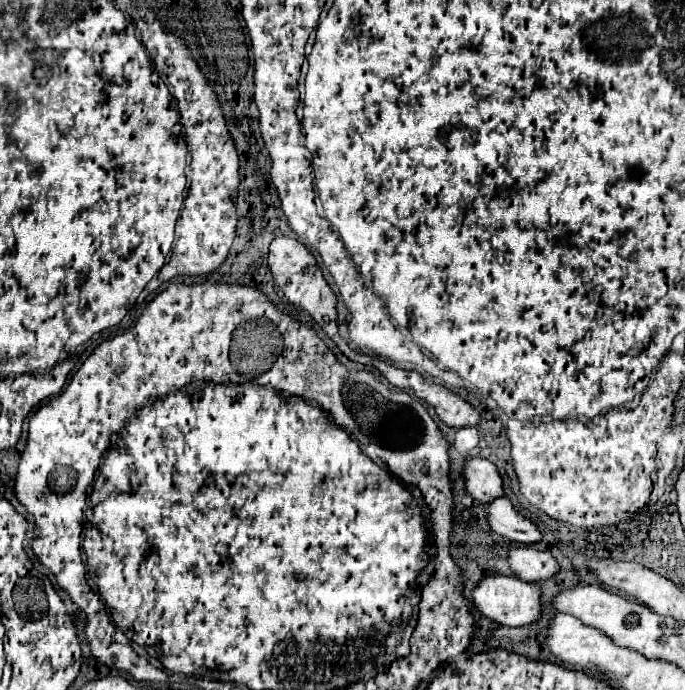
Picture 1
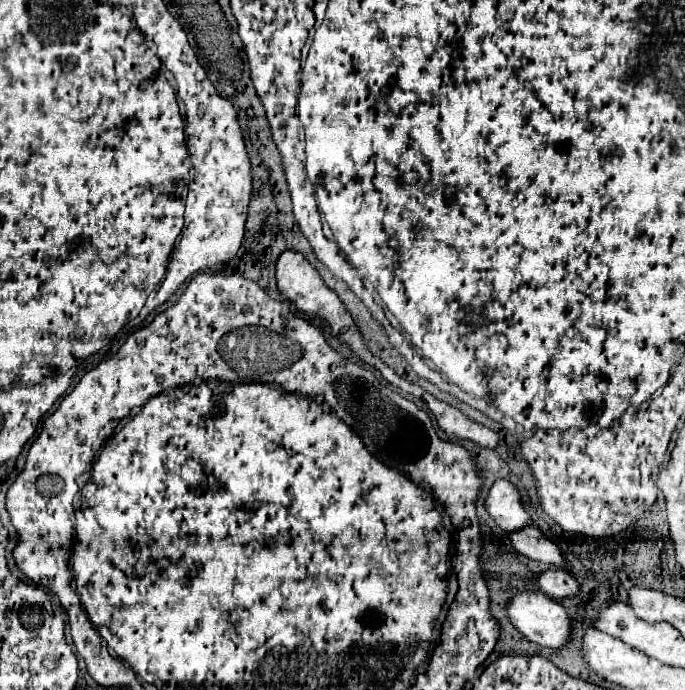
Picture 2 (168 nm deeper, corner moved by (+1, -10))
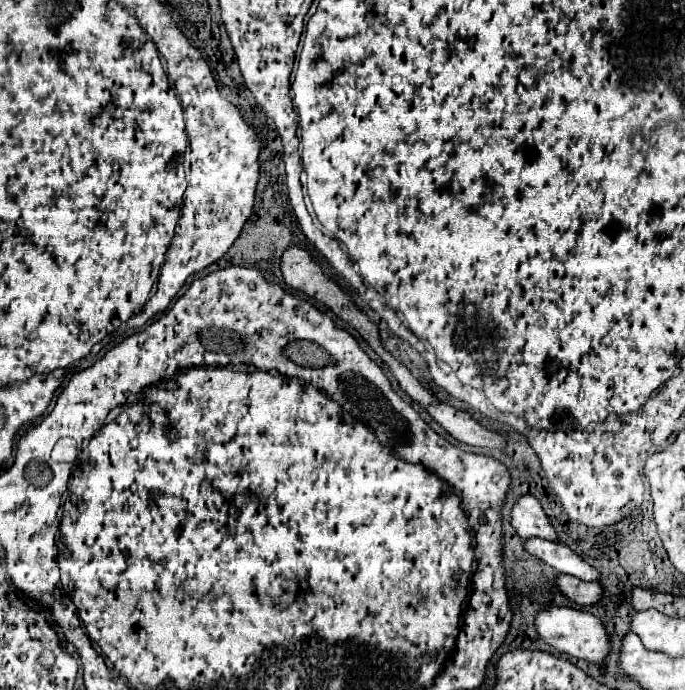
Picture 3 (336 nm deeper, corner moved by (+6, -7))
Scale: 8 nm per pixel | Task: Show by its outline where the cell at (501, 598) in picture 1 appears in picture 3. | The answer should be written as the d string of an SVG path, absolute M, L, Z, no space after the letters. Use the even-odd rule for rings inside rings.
M549 607L535 615L535 627L545 643L555 647L559 653L587 661L587 663L605 663L605 657L611 651L611 637L599 617L579 611L573 607Z

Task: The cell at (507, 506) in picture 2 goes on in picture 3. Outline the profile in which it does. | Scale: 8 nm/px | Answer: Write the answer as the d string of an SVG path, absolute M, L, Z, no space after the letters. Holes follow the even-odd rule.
M525 495L517 501L517 505L513 507L511 513L511 523L517 529L521 539L531 539L531 537L541 537L541 539L557 539L555 529L549 523L549 517L545 515L541 503L531 497Z

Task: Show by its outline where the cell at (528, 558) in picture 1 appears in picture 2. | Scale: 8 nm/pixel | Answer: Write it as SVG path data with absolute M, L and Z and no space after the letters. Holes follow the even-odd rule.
M546 570L534 578L534 584L554 600L578 594L578 582L566 570Z

